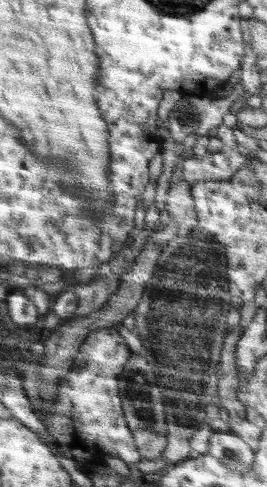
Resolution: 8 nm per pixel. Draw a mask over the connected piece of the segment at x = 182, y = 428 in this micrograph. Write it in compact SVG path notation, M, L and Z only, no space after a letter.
M193 229L193 232L175 236L162 249L161 255L157 260L155 271L148 281L148 287L144 291L142 298L139 300L139 305L134 309L135 328L133 332L138 336L143 344L143 351L147 351L144 355L148 358L150 364L155 367L155 377L157 377L157 387L163 393L163 405L166 413L166 428L167 428L167 447L163 451L163 458L168 465L177 463L187 463L187 459L196 457L195 447L191 447L191 439L195 439L195 435L199 435L199 427L203 427L203 423L207 423L207 407L211 407L211 403L220 406L219 403L219 363L223 363L223 347L227 347L227 327L231 327L231 311L235 311L235 295L231 295L229 282L229 257L225 255L226 247L222 243L217 242L215 238L201 229Z

